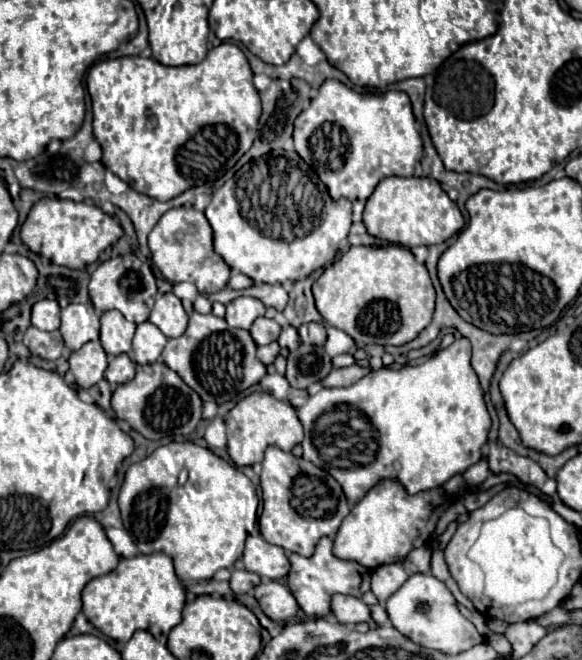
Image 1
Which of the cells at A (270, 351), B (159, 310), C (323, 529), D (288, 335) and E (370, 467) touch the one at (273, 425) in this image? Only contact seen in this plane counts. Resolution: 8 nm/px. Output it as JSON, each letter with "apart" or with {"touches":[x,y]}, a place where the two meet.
{"A":"apart","B":"apart","C":{"touches":[273,445]},"D":"apart","E":{"touches":[303,430]}}

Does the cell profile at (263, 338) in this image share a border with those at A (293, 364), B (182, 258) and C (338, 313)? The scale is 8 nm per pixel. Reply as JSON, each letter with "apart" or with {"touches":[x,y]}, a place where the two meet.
{"A":"apart","B":"apart","C":"apart"}

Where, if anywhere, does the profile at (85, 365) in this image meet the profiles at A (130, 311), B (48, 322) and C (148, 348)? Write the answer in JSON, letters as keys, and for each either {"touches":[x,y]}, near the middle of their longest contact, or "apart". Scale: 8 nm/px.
{"A":"apart","B":"apart","C":"apart"}

